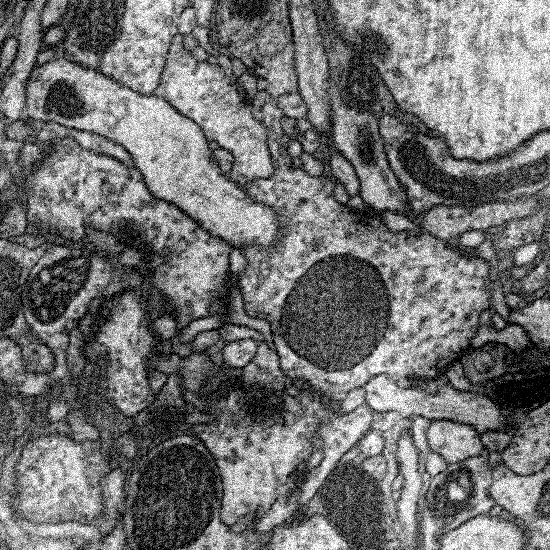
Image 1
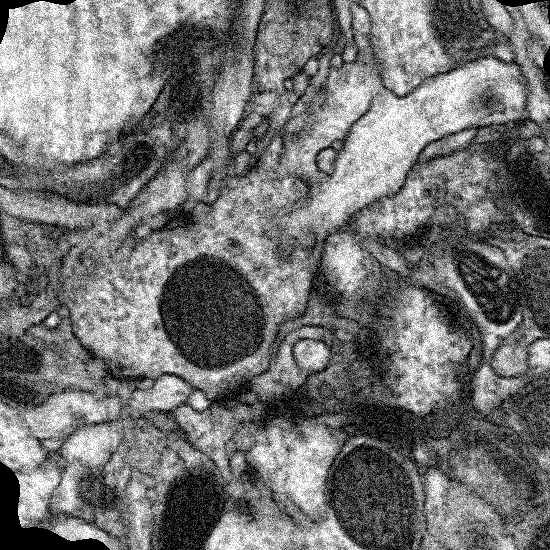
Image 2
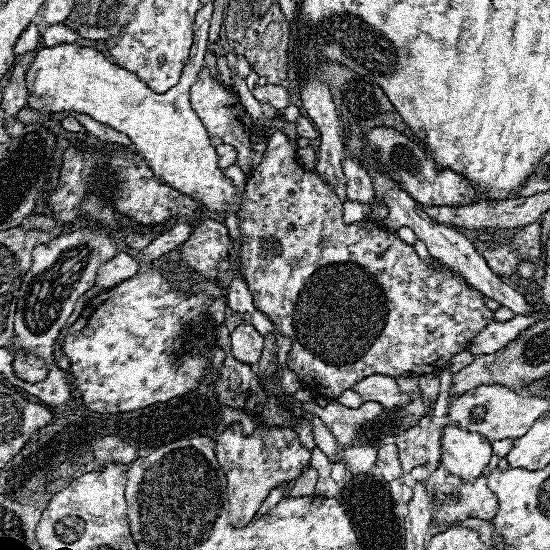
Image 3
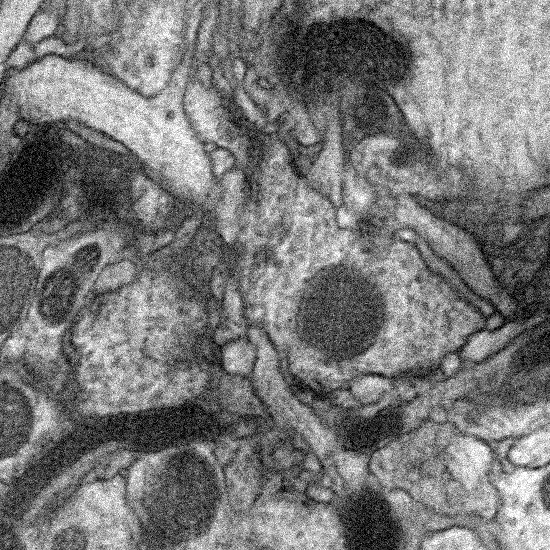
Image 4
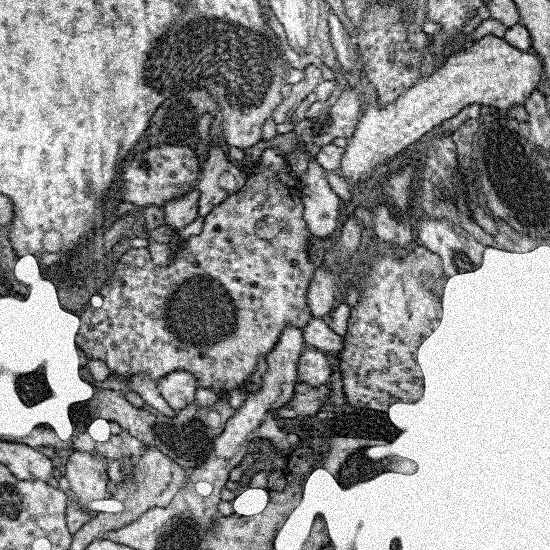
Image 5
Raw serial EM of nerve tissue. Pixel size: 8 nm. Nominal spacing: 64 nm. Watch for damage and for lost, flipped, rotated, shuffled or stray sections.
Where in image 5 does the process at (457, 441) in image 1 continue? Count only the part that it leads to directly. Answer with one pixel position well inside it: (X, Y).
(86, 473)

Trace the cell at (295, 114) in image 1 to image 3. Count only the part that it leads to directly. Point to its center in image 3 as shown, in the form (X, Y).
(280, 97)

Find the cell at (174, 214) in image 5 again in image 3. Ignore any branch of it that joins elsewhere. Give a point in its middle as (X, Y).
(359, 182)

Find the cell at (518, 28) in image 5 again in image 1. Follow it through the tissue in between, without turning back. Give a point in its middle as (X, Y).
(8, 53)

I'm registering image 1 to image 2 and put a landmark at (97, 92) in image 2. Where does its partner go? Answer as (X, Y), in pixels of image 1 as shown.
(452, 92)

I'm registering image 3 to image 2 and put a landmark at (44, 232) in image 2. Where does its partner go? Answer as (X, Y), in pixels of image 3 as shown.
(496, 236)

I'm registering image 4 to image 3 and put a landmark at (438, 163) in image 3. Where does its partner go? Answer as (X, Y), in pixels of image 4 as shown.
(443, 158)

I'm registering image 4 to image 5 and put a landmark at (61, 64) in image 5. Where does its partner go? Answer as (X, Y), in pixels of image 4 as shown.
(493, 63)

